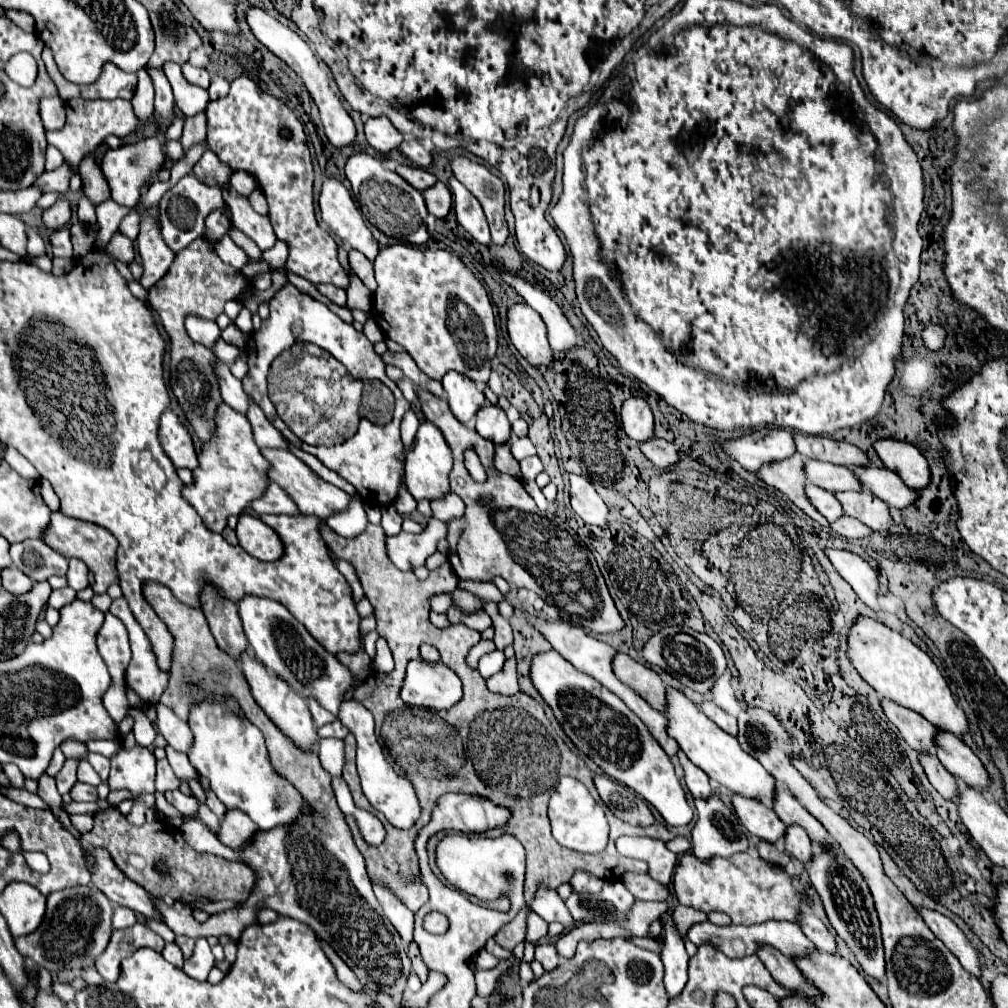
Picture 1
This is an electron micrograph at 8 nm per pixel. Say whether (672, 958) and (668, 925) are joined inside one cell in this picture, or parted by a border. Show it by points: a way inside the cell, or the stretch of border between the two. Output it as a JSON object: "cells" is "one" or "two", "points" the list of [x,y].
{"cells":"one","points":[[671,942]]}

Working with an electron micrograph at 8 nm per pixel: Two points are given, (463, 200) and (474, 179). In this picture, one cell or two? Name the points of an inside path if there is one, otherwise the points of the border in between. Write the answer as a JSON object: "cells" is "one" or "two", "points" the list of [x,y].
{"cells":"two","points":[[453,176],[481,204],[489,224],[492,242]]}

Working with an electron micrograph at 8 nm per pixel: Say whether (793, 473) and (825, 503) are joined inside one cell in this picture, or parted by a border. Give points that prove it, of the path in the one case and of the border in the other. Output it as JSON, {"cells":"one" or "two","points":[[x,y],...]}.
{"cells":"two","points":[[808,483],[805,485],[804,488],[805,495],[809,498],[809,503],[811,503],[811,505],[813,505],[813,507],[815,507],[817,511]]}

